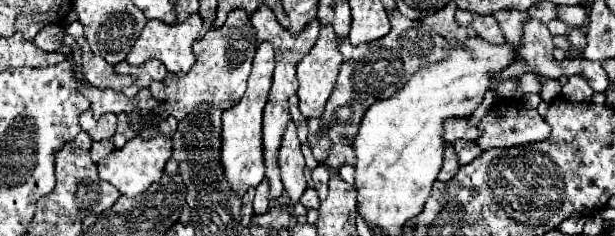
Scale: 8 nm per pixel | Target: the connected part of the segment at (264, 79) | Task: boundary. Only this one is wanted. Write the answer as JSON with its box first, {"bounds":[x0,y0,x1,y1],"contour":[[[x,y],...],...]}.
{"bounds":[220,43,274,195],"contour":[[[262,43],[254,55],[252,61],[252,73],[248,79],[248,89],[240,103],[228,111],[222,113],[222,147],[220,147],[220,165],[224,167],[224,175],[228,179],[228,185],[236,195],[244,195],[248,187],[256,187],[264,179],[264,161],[262,161],[262,111],[268,99],[270,83],[272,83],[272,71],[274,71],[274,51],[270,43]]]}

